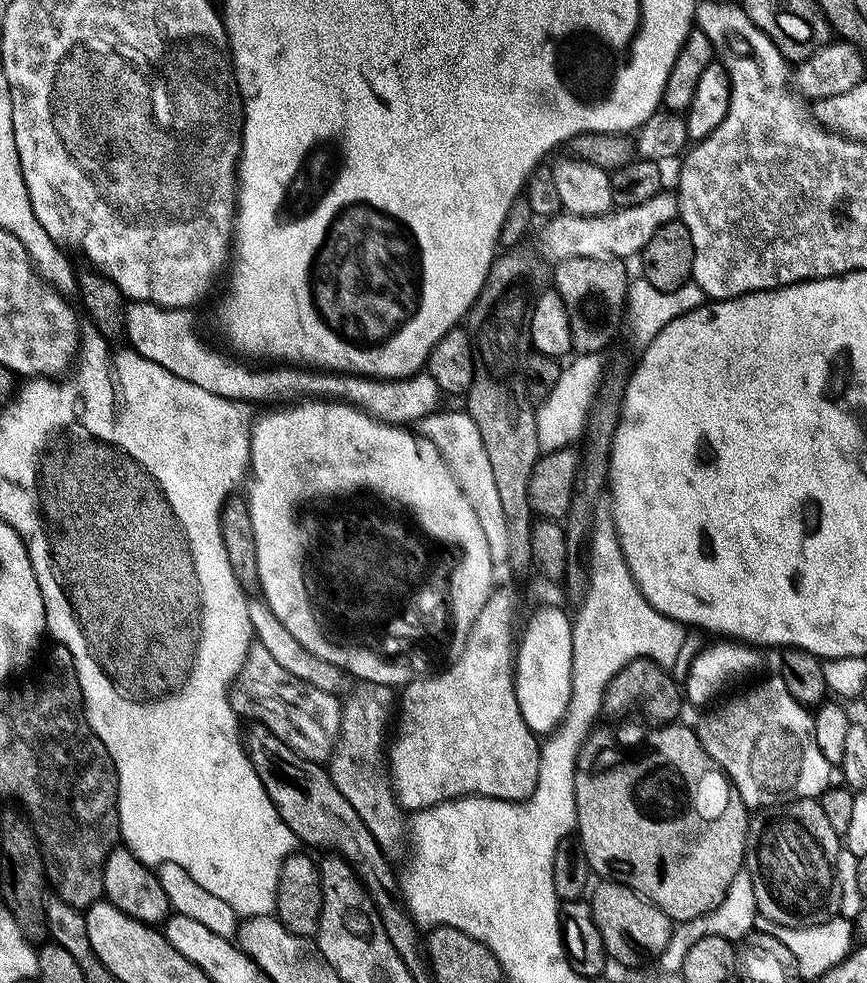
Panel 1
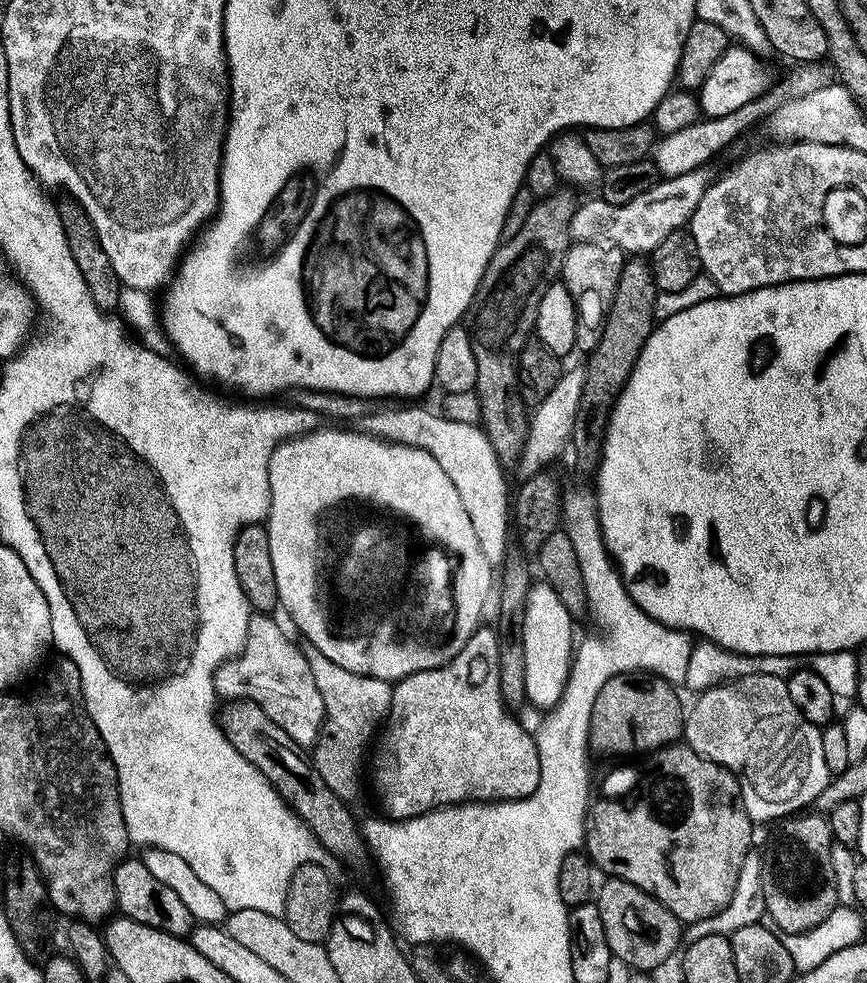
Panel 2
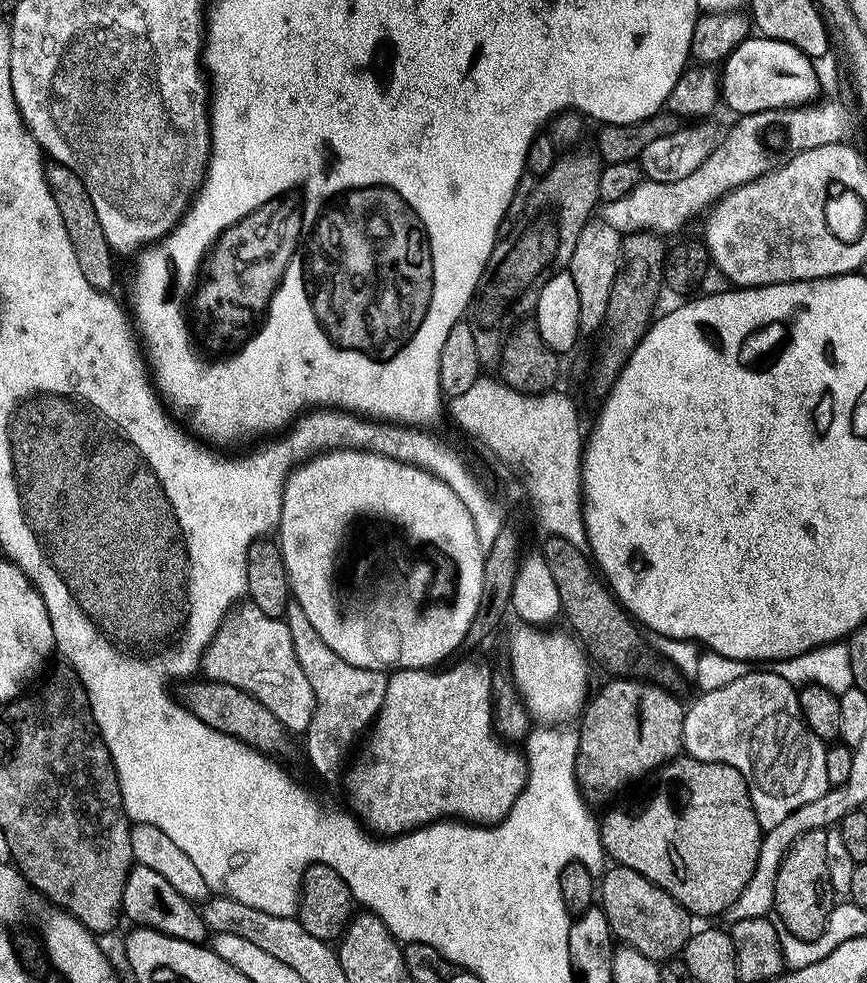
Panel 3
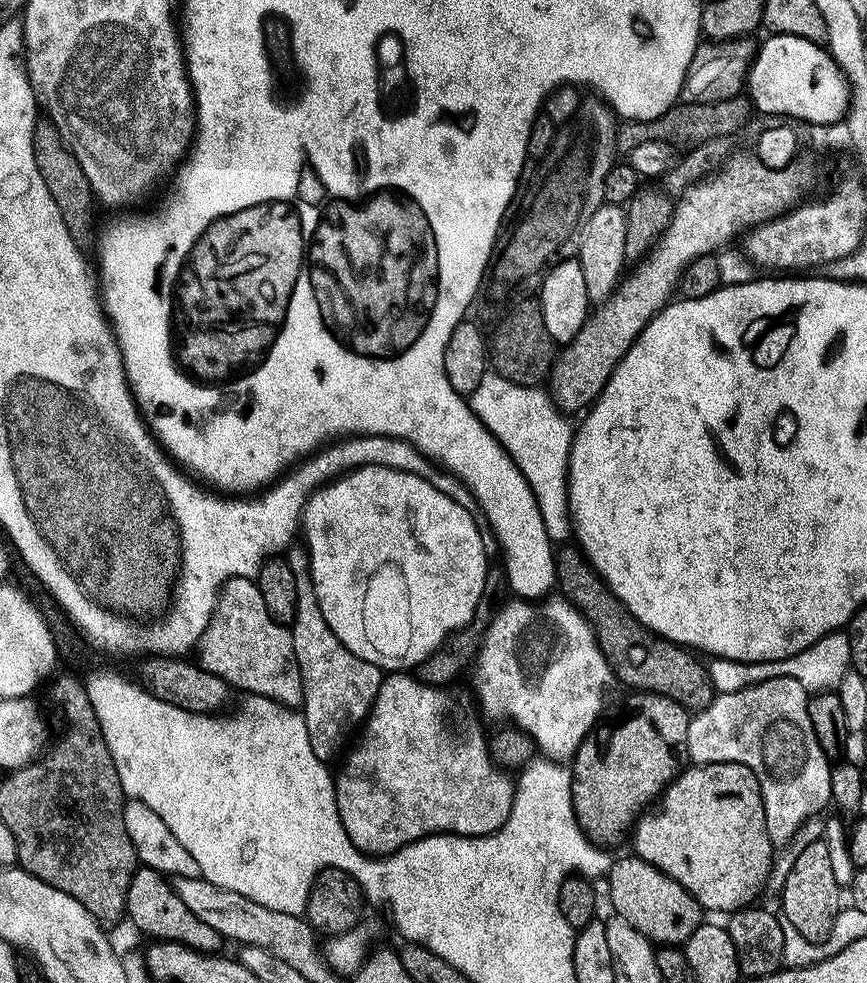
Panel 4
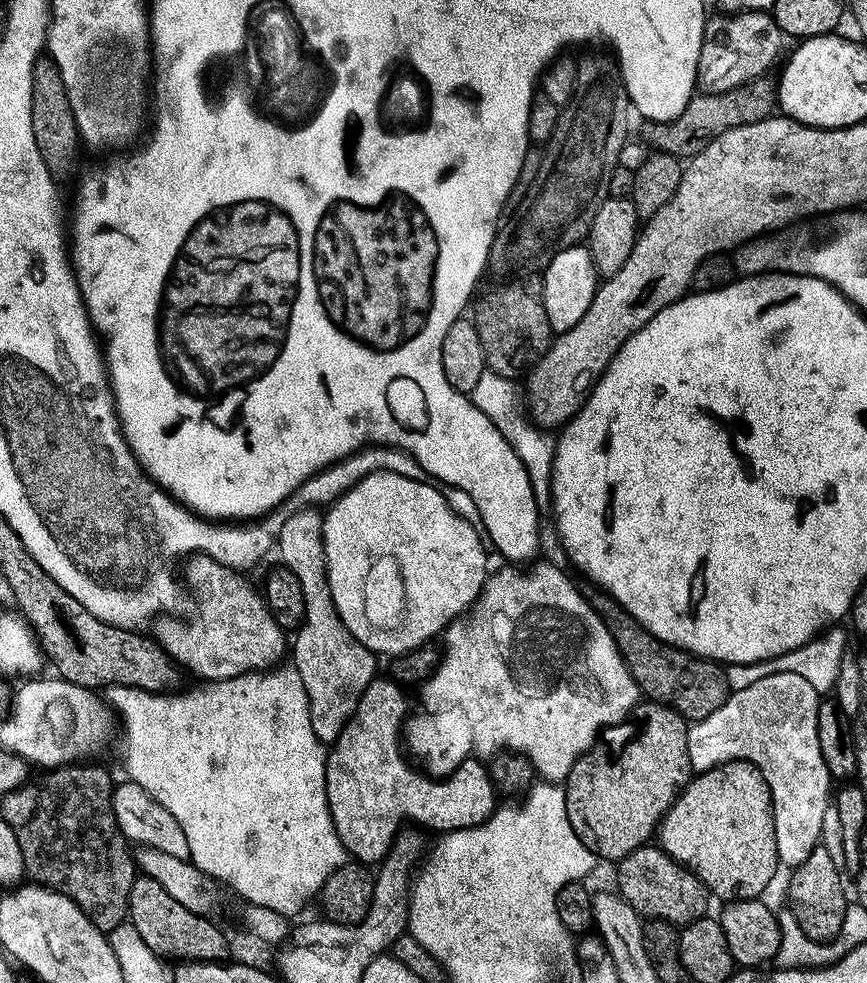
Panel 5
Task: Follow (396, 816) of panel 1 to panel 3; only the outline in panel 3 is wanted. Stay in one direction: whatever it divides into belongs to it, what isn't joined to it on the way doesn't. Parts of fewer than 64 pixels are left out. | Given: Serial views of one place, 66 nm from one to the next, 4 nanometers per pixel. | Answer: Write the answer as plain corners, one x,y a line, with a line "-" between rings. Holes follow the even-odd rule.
289,607
286,623
294,642
294,654
298,654
298,666
302,666
302,674
310,681
310,690
314,690
314,714
308,731
302,736
308,764
322,779
339,781
353,751
352,743
361,739
362,733
376,719
382,698
386,698
388,676
374,668
350,666
350,662
338,658
338,654
318,638
318,630
310,626
310,618
306,618
300,608

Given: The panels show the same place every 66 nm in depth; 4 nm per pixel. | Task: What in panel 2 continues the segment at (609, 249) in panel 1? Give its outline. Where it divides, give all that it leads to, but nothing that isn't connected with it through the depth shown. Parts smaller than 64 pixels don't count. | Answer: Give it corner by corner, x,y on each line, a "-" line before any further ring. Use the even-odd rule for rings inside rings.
699,170
668,179
660,178
646,194
638,194
622,206
614,206
599,198
588,200
577,207
568,227
568,235
581,244
603,244
624,254
650,254
663,244
670,234
681,231
691,221
702,194
707,190
710,176

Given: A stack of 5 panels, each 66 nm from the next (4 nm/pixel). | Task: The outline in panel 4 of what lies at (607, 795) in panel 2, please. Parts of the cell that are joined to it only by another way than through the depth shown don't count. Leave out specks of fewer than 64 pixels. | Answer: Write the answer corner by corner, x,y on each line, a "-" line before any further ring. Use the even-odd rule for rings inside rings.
693,763
691,766
685,767
680,775
673,778
664,789
662,795
659,797
658,805
660,809
657,810
653,816
647,814
641,815
635,821
634,827
630,832
630,839
632,838
631,851
635,855
641,856
646,862
650,862
658,870
665,872
670,878
674,878
674,882
678,882
683,886
690,895
699,902
701,909
712,912
724,912
723,914
731,914
740,911
741,908
749,907
753,903
752,900
759,894
763,888
764,883
768,880
768,874
773,873
773,857
774,845
772,839
768,837
766,830
766,814
762,806
762,794
760,787
756,781
756,776
746,766
741,764
697,764

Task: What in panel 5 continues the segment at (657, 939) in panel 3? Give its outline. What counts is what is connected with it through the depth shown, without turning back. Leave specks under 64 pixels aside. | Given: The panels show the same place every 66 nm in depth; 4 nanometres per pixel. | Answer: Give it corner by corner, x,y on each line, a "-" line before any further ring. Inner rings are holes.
645,846
634,850
619,861
616,872
618,895
641,917
664,920
667,924
683,926
701,919
708,908
710,893
696,873
665,854
659,846

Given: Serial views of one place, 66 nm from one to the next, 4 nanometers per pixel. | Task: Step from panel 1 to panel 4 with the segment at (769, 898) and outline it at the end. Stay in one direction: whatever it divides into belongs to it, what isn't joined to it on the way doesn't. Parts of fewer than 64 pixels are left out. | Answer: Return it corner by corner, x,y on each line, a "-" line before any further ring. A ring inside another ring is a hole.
816,840
806,846
794,862
787,865
784,876
784,889
780,892
779,911
786,918
790,918
790,923
794,925
794,930
802,934
815,944
827,938
830,934
830,926
834,926
834,918
842,907
842,887
834,880
833,871
830,870
829,851
826,842

